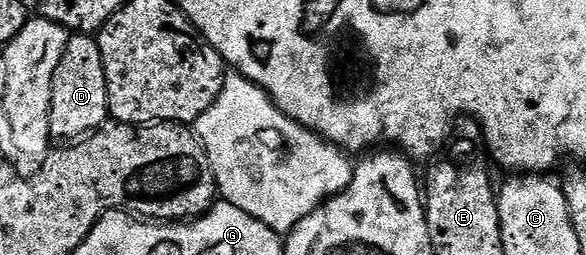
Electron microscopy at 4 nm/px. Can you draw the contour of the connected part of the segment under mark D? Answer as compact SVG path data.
M71 34L66 41L64 57L60 57L60 65L56 65L56 77L52 81L50 134L55 140L62 139L58 141L78 141L99 130L107 119L106 78L104 77L104 61L100 57L100 45L94 35Z

